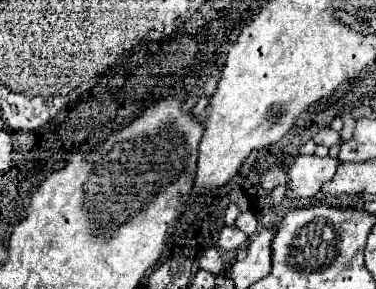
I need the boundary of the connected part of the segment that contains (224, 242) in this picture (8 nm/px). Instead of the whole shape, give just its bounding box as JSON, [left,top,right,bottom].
[218,226,248,250]

